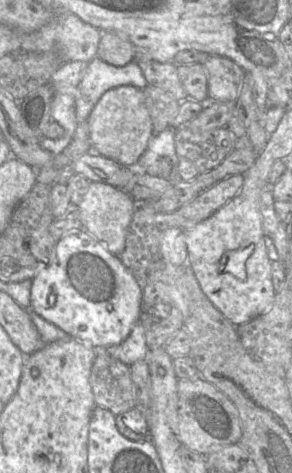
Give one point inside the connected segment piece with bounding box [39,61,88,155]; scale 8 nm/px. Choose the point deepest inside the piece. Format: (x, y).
(65, 81)

